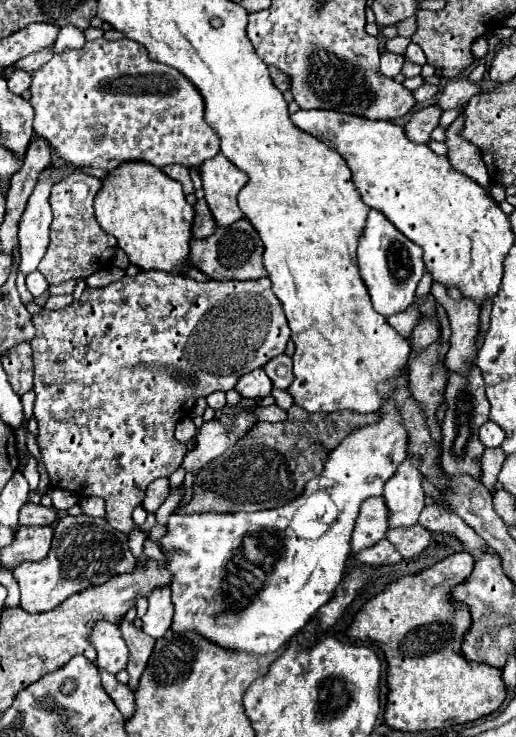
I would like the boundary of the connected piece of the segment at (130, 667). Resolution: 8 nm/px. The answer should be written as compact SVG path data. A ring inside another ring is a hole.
M122 619L118 623L120 631L122 631L122 637L128 645L128 651L130 651L130 657L128 657L128 665L126 665L126 671L130 675L130 681L128 681L128 687L130 689L136 689L136 681L140 679L144 667L146 667L146 661L154 649L154 639L150 635L146 635L142 629L136 629L130 621Z

